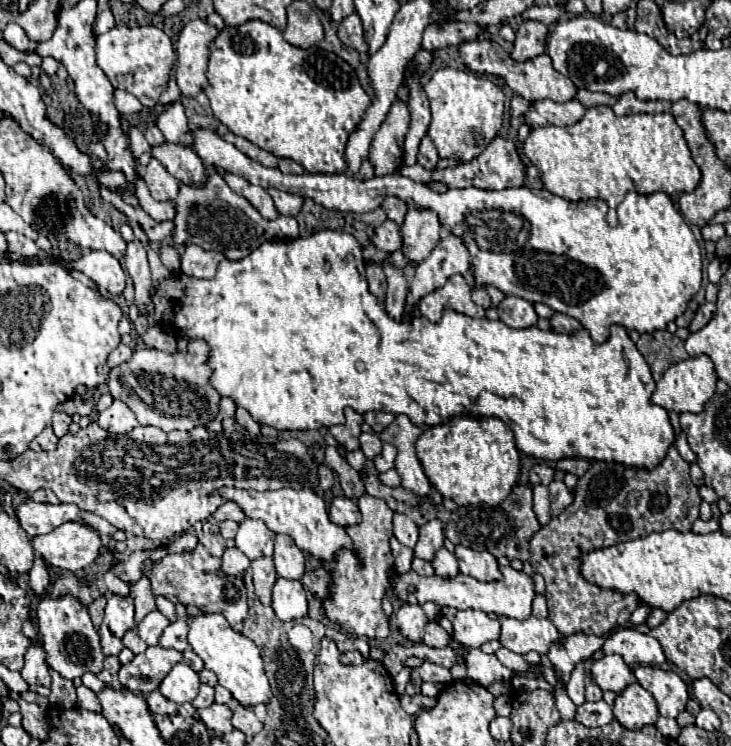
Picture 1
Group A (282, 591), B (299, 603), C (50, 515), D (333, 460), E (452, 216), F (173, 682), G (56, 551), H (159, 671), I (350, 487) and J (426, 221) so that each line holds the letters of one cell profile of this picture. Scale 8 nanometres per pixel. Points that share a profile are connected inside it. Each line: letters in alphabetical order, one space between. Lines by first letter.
A B
C
D I
E
F
G
H
J

